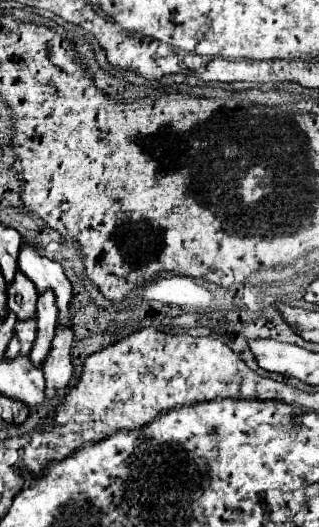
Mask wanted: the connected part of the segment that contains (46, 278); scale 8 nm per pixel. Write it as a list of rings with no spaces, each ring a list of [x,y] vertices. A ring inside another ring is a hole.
[[[23,239],[21,243],[21,257],[19,269],[35,283],[37,291],[53,289],[57,295],[57,307],[59,307],[59,321],[71,327],[71,313],[69,313],[69,301],[71,301],[71,283],[63,273],[63,267],[47,257],[41,257],[29,241]]]

